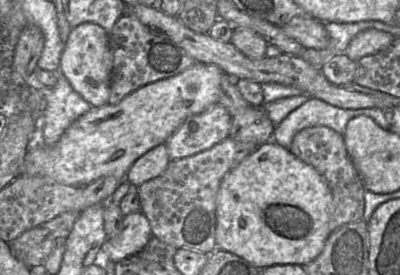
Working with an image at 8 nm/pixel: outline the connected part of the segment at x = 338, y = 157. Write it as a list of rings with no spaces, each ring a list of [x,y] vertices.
[[[326,126],[308,127],[295,134],[289,151],[311,165],[325,178],[332,194],[329,207],[329,225],[332,232],[337,230],[340,225],[363,218],[366,189],[348,155],[343,135]]]

